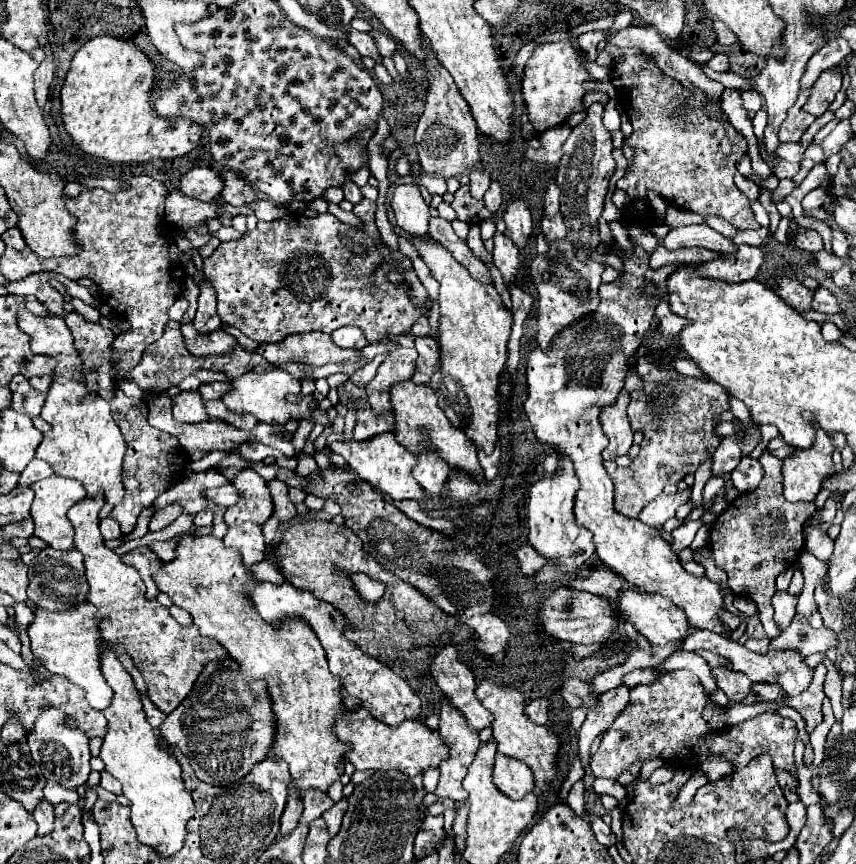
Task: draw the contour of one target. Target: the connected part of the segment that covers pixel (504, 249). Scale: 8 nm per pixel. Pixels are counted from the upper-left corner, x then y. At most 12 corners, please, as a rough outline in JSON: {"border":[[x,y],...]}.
{"border":[[496,231],[494,265],[506,281],[520,275],[520,259],[516,243]]}

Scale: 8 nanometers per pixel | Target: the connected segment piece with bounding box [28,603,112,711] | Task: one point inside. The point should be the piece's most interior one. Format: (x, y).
(68, 642)

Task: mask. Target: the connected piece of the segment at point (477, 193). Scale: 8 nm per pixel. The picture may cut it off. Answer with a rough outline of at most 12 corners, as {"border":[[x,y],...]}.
{"border":[[470,169],[470,193],[482,199],[490,185],[484,169]]}

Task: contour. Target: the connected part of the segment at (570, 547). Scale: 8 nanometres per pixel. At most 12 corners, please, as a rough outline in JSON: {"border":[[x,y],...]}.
{"border":[[568,457],[530,487],[530,535],[552,561],[538,581],[570,583],[594,557],[572,513]]}

